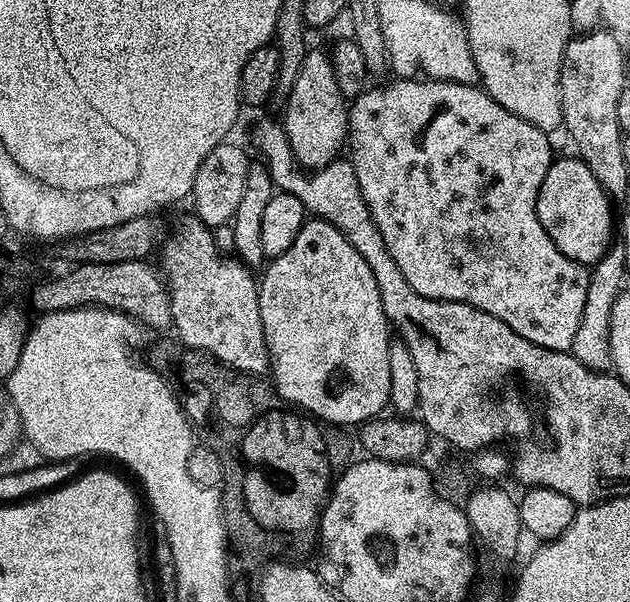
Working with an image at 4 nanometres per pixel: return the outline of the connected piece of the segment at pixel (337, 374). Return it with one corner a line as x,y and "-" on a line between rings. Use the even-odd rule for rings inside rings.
310,218
299,229
291,249
269,259
264,271
257,288
259,313
277,394
286,404
302,407
329,425
362,425
378,418
386,410
391,389
391,365
387,365
391,328
367,261
355,253
351,241
335,225

